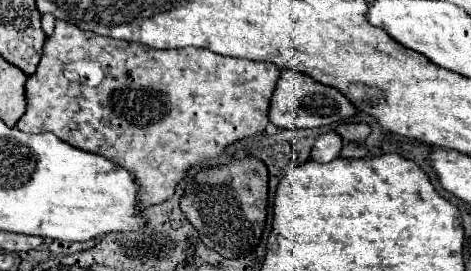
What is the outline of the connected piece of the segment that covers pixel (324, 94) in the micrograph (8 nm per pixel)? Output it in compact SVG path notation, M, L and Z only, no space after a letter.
M284 69L284 71L280 71L274 95L270 99L268 119L276 127L302 129L302 127L324 127L324 125L332 125L332 123L342 123L342 121L350 119L354 113L356 113L356 107L340 91L314 81L312 77L308 77L304 73Z

